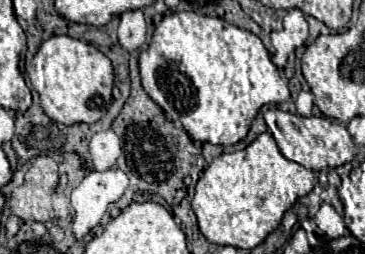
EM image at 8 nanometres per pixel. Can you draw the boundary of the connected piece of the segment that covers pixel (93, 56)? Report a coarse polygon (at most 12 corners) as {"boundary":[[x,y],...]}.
{"boundary":[[50,36],[32,58],[42,110],[98,122],[114,68],[96,46]]}

